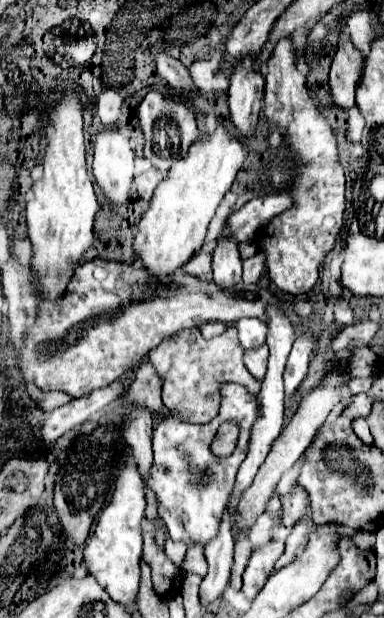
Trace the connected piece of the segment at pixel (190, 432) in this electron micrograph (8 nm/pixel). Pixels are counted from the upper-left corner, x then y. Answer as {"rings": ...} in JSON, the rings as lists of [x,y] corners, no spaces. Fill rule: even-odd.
{"rings":[[[224,383],[220,391],[222,391],[222,405],[216,419],[212,419],[206,425],[192,425],[180,421],[178,413],[170,413],[160,421],[152,437],[154,467],[152,467],[150,487],[158,497],[160,515],[168,527],[170,539],[184,541],[186,545],[192,543],[206,545],[218,535],[220,519],[230,499],[236,471],[246,457],[248,437],[252,421],[256,417],[256,397],[252,397],[244,387]],[[226,421],[238,425],[240,429],[238,445],[230,457],[216,457],[210,451],[210,443],[216,437],[218,427]]]}

